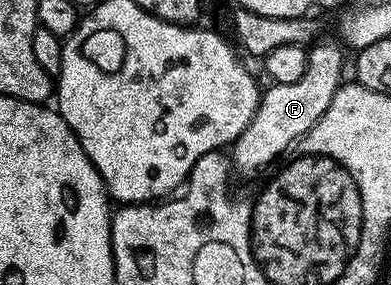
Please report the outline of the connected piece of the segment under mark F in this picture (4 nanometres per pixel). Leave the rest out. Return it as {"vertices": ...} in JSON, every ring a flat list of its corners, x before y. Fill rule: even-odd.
{"vertices":[[320,40,308,50,308,63,306,72,294,84,282,84,277,82,269,85,269,90,265,89,260,96,260,103,246,128,237,136,235,142,230,147,230,157,234,163,235,169,244,174,256,174,259,170,264,170,279,154,287,155,295,147,300,138,318,124,318,120,330,108,330,100,334,100,334,92,342,85,340,78,344,74,344,54,346,50,339,41,324,42]]}

